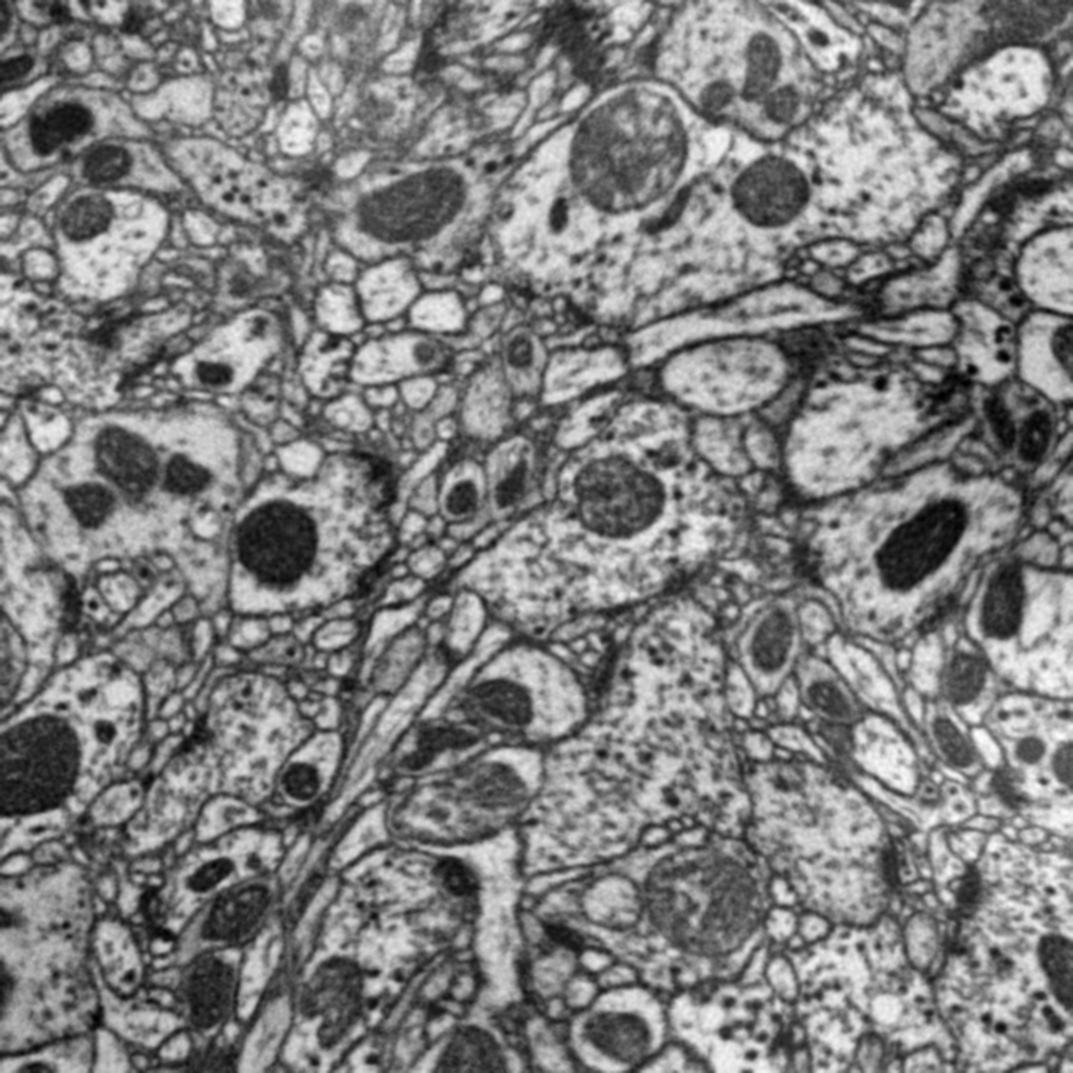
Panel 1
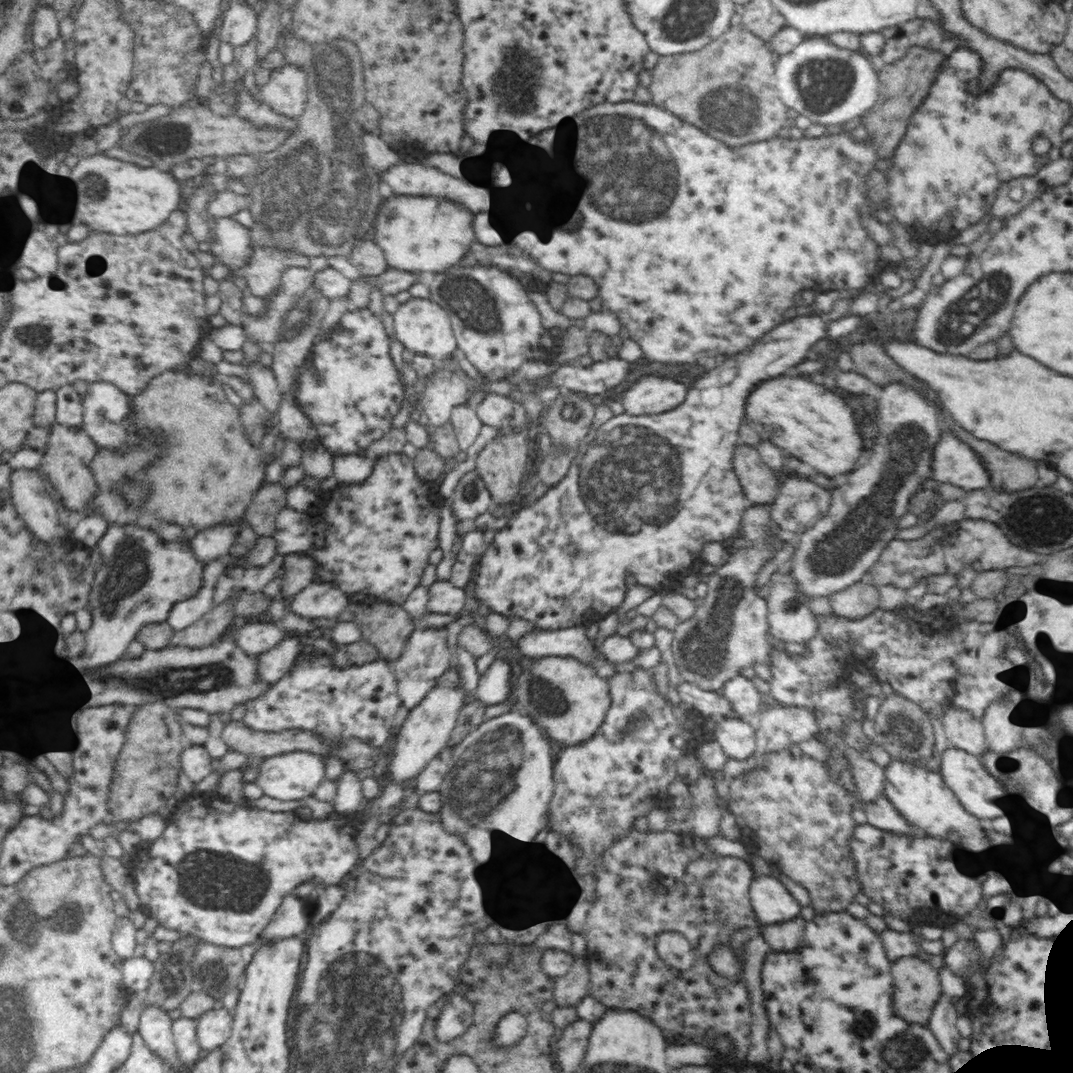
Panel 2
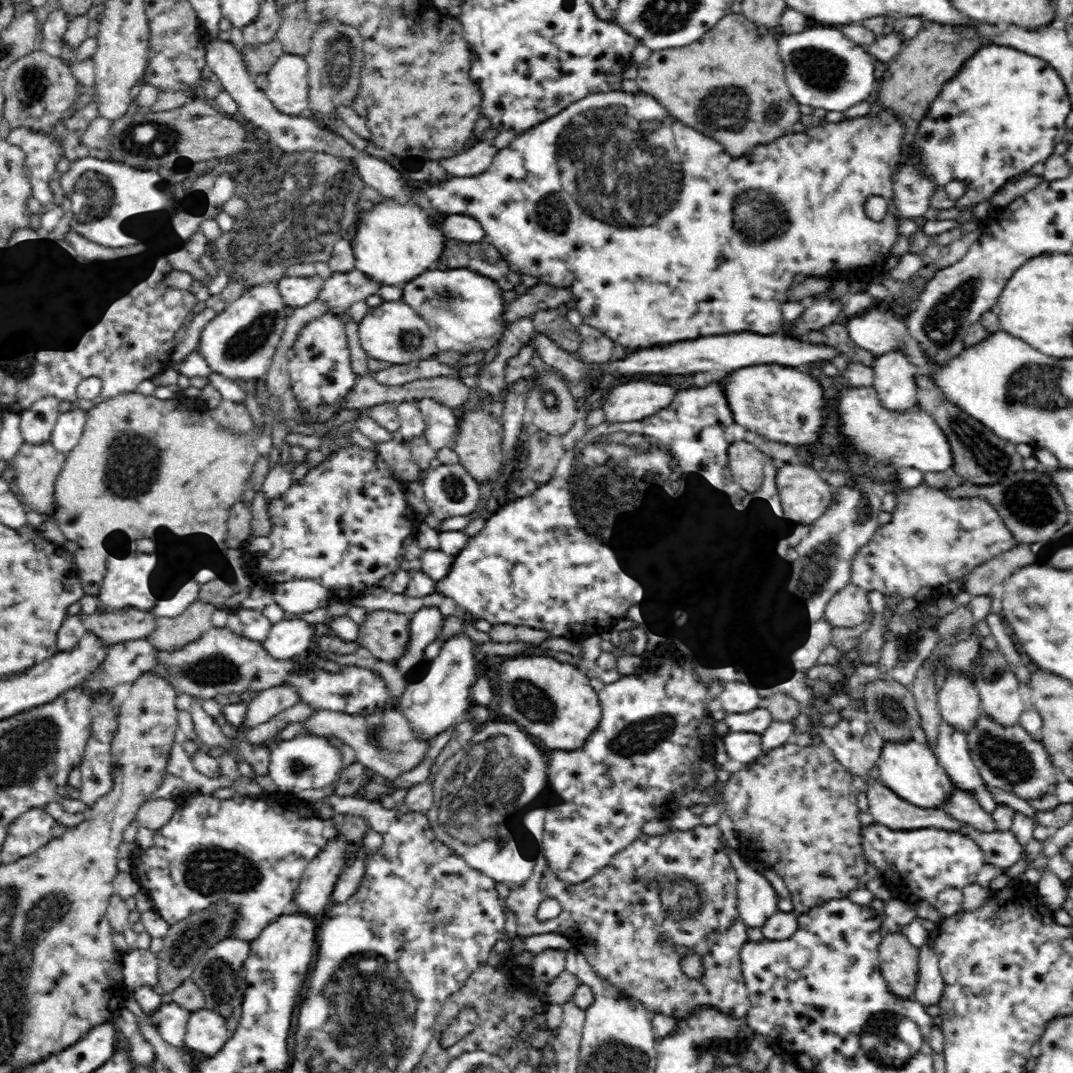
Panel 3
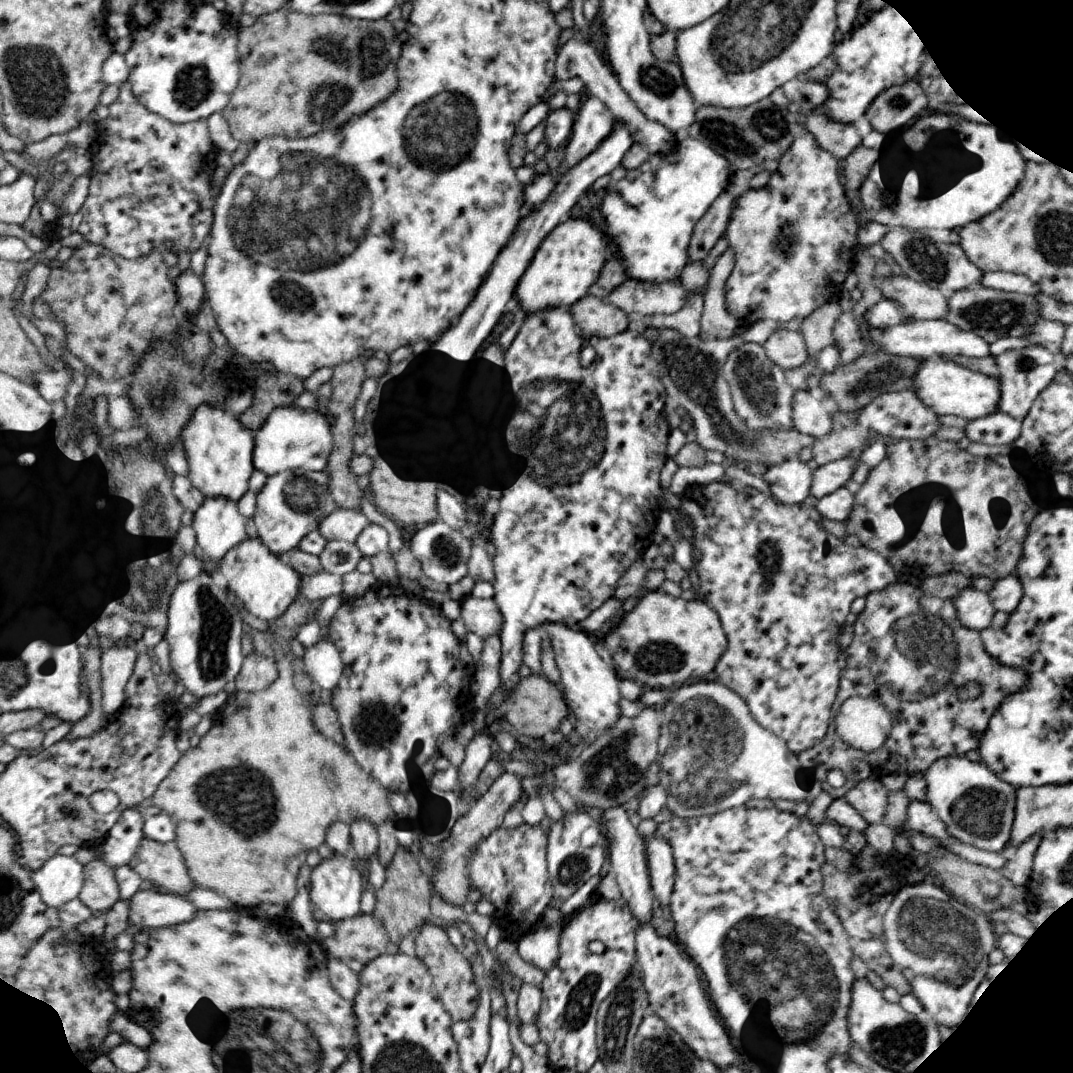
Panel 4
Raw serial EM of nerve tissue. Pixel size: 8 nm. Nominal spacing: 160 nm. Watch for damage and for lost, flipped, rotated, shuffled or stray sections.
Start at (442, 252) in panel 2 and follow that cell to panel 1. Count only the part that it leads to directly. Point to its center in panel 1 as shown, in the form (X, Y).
(385, 289)

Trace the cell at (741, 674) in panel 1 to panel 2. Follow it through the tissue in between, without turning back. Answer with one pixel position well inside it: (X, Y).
(740, 691)

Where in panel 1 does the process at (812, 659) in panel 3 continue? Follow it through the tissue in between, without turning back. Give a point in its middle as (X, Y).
(787, 703)

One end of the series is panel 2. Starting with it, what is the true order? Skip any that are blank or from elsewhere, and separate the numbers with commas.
2, 3, 4, 1

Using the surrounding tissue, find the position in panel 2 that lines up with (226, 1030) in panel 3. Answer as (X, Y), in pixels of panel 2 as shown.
(225, 1032)

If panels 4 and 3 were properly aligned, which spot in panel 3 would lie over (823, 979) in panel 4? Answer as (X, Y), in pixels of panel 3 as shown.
(385, 1051)

